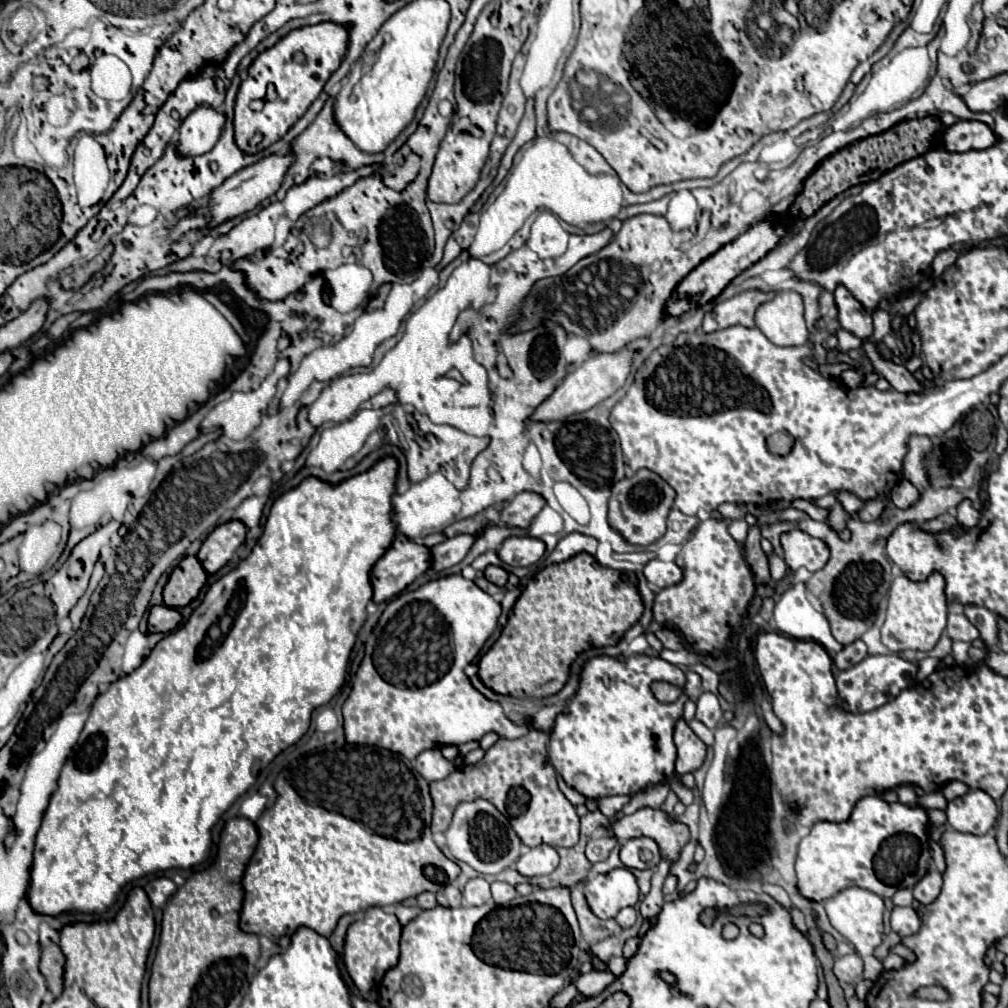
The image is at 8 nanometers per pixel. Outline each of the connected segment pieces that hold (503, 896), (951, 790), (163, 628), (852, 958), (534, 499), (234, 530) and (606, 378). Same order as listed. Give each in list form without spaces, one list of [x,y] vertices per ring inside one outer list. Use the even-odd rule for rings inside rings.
[[[492,882],[490,892],[492,892],[492,898],[496,904],[508,904],[516,896],[516,890],[506,882]]]
[[[948,782],[948,784],[944,786],[944,796],[946,796],[946,800],[954,800],[954,798],[958,798],[958,796],[964,796],[968,790],[970,790],[970,788],[968,788],[964,782]]]
[[[154,606],[148,618],[148,632],[172,632],[182,620],[182,614],[174,608]]]
[[[848,954],[848,956],[834,960],[834,974],[840,982],[852,984],[852,982],[860,980],[862,970],[864,970],[864,964],[862,964],[862,958],[858,954]]]
[[[522,492],[504,504],[500,520],[510,528],[528,528],[530,520],[546,506],[546,502],[532,492]]]
[[[238,520],[220,524],[212,530],[212,534],[204,540],[200,552],[196,554],[208,574],[216,574],[232,558],[232,554],[244,542],[246,530],[248,528]]]
[[[626,350],[616,352],[616,354],[590,356],[582,366],[572,370],[556,386],[556,390],[534,410],[530,420],[534,420],[534,422],[558,422],[558,420],[564,420],[572,414],[582,414],[590,408],[594,408],[596,404],[610,398],[618,388],[622,388],[622,384],[626,382],[628,374],[630,374],[630,364],[632,364],[632,352],[626,352]]]

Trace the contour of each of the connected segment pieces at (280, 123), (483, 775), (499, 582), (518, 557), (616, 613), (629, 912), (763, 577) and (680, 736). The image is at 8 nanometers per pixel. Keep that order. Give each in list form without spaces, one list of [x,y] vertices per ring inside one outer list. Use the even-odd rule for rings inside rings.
[[[320,22],[314,26],[302,26],[286,34],[280,42],[276,42],[272,48],[266,48],[248,68],[248,78],[240,84],[234,104],[234,140],[238,148],[244,154],[256,154],[270,144],[278,142],[292,124],[304,116],[308,106],[318,98],[322,92],[326,80],[332,76],[332,72],[340,66],[340,62],[346,56],[348,48],[348,26],[336,24],[336,22]],[[304,52],[306,64],[294,64],[292,54]],[[274,84],[278,90],[278,98],[274,102],[266,102],[260,112],[250,110],[250,102],[256,98],[264,98],[266,86]],[[254,134],[262,134],[262,142],[252,146],[250,140]]]
[[[514,712],[508,718],[518,726],[528,726],[528,734],[518,740],[500,738],[492,748],[486,750],[480,762],[472,766],[460,766],[444,780],[430,782],[430,794],[434,800],[432,832],[448,830],[452,814],[460,802],[484,798],[492,802],[506,818],[510,818],[512,828],[526,846],[554,844],[554,848],[570,848],[578,842],[580,818],[574,806],[560,792],[556,772],[548,762],[548,734],[532,728],[532,718],[526,714]]]
[[[488,566],[484,570],[484,576],[486,576],[486,580],[490,580],[492,584],[496,584],[500,588],[504,588],[506,582],[508,582],[508,572],[504,568],[500,568],[500,566]]]
[[[510,536],[498,550],[498,556],[504,564],[510,566],[532,566],[544,554],[546,546],[538,538],[530,536]]]
[[[580,552],[566,562],[546,566],[528,582],[498,642],[494,642],[494,646],[482,656],[478,674],[488,688],[500,694],[512,694],[516,698],[552,696],[560,692],[568,682],[570,666],[580,652],[586,652],[592,646],[616,646],[624,634],[640,620],[642,612],[644,604],[634,572],[606,568],[598,564],[594,556]]]
[[[622,908],[616,916],[616,922],[622,926],[622,928],[630,928],[634,922],[636,922],[636,910],[634,908]]]
[[[758,526],[750,528],[748,530],[748,538],[744,542],[744,554],[746,554],[746,560],[756,576],[756,584],[764,584],[764,582],[770,582],[770,572],[768,572],[768,558],[766,554],[762,552],[760,548],[760,530]]]
[[[680,718],[674,726],[674,744],[678,748],[678,760],[676,760],[676,772],[686,774],[694,772],[702,766],[706,756],[706,744],[690,730],[684,718]]]

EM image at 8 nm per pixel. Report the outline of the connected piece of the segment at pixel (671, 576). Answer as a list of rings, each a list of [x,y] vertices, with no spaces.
[[[656,558],[644,566],[644,576],[650,584],[662,590],[668,586],[676,586],[682,580],[682,568],[676,562],[662,562]]]

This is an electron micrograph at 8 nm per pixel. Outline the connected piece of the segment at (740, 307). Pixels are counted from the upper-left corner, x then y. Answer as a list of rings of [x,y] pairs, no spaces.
[[[752,290],[752,292],[736,294],[730,300],[716,302],[714,308],[710,312],[706,312],[702,330],[716,332],[716,330],[730,328],[736,324],[752,328],[754,326],[754,308],[758,308],[758,304],[762,304],[762,300],[770,300],[770,296],[762,296],[762,292]]]

